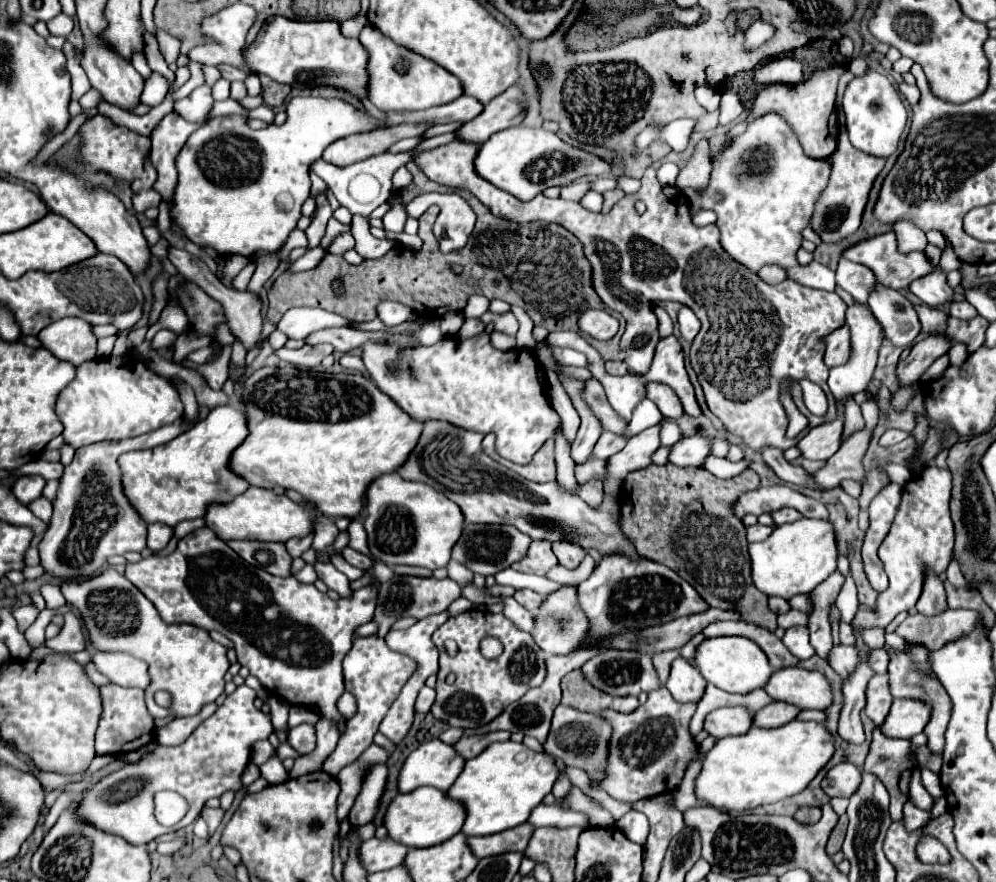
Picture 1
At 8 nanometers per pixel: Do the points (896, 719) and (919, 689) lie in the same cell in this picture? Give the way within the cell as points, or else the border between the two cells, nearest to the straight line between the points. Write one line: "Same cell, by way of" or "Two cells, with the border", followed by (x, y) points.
Two cells, with the border (892, 699), (902, 698), (916, 700), (919, 702), (924, 702), (924, 705), (929, 705), (931, 707), (930, 720), (924, 727), (923, 733)

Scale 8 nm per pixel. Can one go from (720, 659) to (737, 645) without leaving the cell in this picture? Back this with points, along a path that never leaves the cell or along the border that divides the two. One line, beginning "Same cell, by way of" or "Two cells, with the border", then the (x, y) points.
Same cell, by way of (730, 656)

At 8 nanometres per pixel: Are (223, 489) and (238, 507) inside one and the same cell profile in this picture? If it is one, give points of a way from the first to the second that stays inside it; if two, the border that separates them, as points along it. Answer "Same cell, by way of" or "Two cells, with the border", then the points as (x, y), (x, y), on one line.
Two cells, with the border (203, 517), (207, 506), (214, 503), (231, 502), (233, 498), (243, 494), (250, 487)

